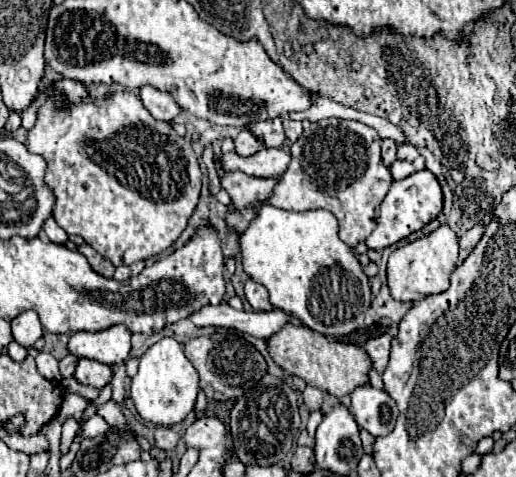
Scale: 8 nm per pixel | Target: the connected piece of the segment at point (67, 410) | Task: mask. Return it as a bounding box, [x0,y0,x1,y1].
[57,394,87,422]

